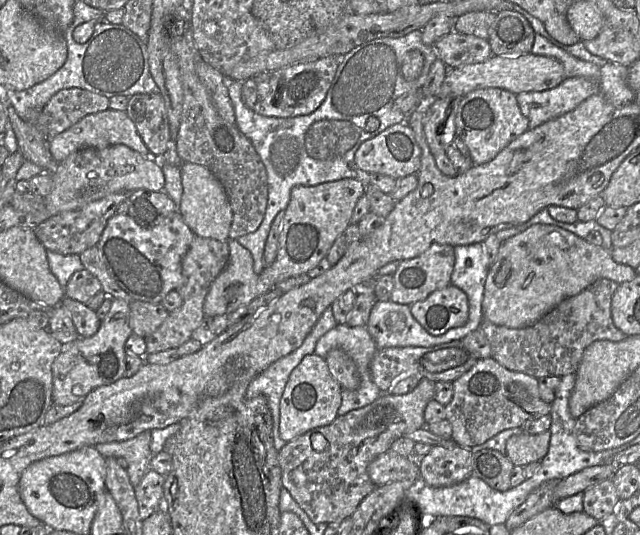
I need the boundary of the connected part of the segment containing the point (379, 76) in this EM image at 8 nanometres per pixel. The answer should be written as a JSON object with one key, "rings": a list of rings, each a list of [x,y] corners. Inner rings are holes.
{"rings":[[[415,30],[399,38],[379,38],[365,42],[339,57],[339,64],[331,87],[322,104],[312,113],[289,118],[267,117],[255,113],[243,102],[241,96],[241,81],[227,81],[235,124],[238,129],[251,141],[254,149],[261,158],[267,173],[268,200],[264,218],[259,227],[249,234],[235,239],[249,250],[253,258],[253,270],[260,274],[264,269],[264,248],[269,230],[276,215],[284,211],[289,203],[291,190],[295,186],[317,186],[325,182],[345,178],[361,178],[361,173],[354,168],[353,153],[357,150],[358,142],[363,138],[361,126],[366,125],[367,131],[381,130],[404,123],[409,115],[393,108],[394,101],[410,90],[421,90],[430,68],[438,58],[434,47],[422,42],[421,30]],[[410,50],[418,50],[424,56],[424,65],[420,75],[413,81],[407,81],[401,74],[401,64],[405,54]]]}

